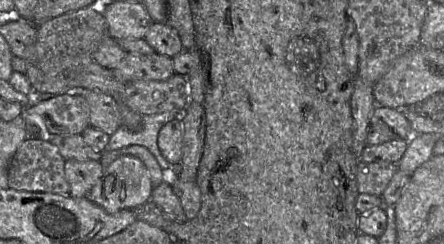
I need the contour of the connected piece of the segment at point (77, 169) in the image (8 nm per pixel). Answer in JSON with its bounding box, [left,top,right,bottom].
[64,160,103,198]

